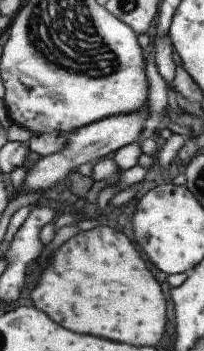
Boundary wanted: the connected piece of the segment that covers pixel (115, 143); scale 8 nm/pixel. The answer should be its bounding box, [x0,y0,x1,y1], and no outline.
[16,107,147,194]

